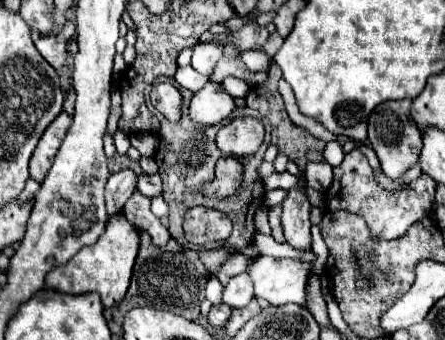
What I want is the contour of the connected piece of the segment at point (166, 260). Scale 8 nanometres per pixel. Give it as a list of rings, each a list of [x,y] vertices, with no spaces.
[[[141,231],[141,247],[139,247],[139,255],[133,267],[129,291],[125,299],[117,307],[111,309],[111,317],[121,323],[127,311],[149,305],[149,307],[173,311],[185,319],[195,321],[199,317],[199,305],[205,299],[207,279],[209,279],[209,271],[199,261],[197,251],[181,247],[175,239],[171,239],[165,247],[155,247],[149,241],[149,235]]]

